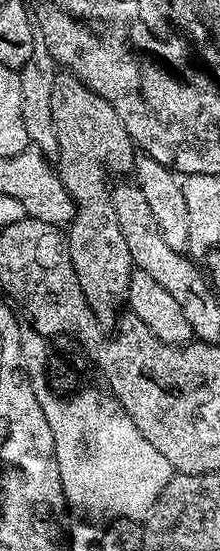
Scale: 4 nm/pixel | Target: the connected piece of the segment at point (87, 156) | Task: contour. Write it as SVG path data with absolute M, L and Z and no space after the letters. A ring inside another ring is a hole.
M56 74L51 103L59 150L57 170L64 189L76 205L75 216L65 231L69 257L92 316L98 322L100 319L103 323L114 324L115 310L124 306L127 297L133 264L129 245L125 245L125 236L121 233L121 225L117 225L117 213L111 204L107 167L119 177L126 176L123 174L126 171L128 174L135 166L137 148L125 125L121 125L117 109L75 75Z

